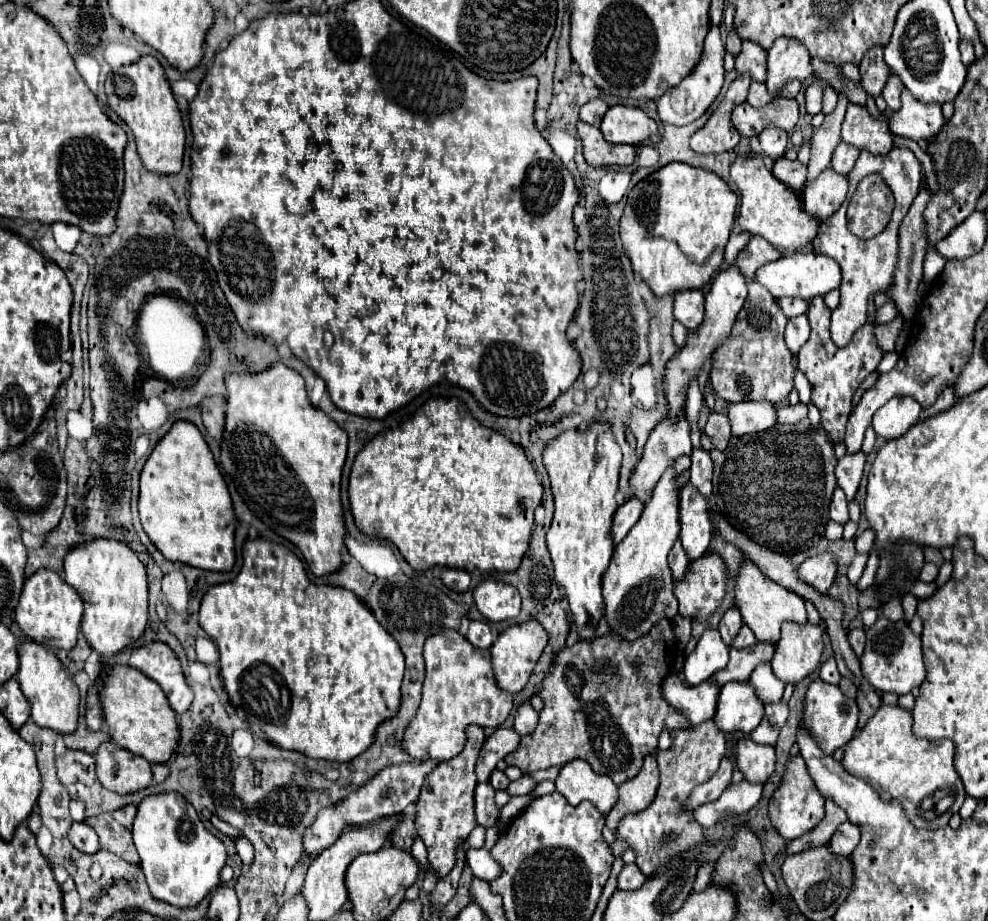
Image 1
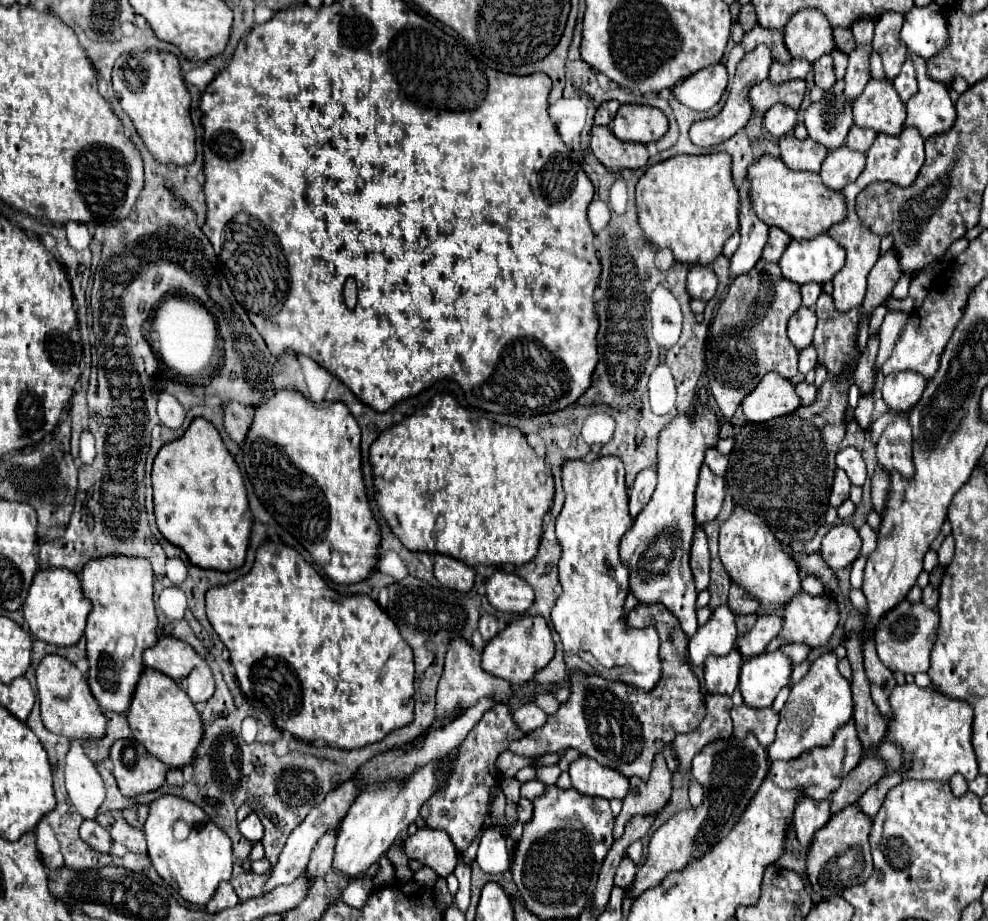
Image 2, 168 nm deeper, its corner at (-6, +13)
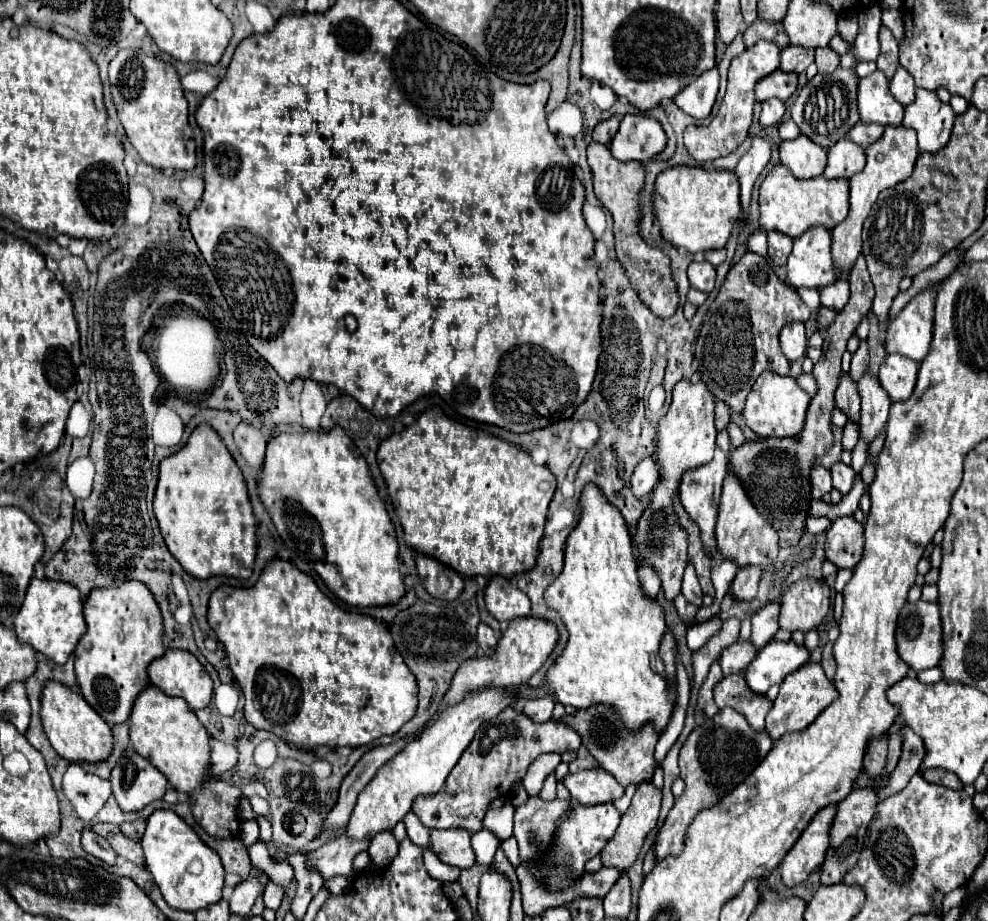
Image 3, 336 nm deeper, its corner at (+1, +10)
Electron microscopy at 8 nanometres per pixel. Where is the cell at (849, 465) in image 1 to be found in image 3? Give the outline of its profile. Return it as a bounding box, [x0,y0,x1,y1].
[832,463,854,495]

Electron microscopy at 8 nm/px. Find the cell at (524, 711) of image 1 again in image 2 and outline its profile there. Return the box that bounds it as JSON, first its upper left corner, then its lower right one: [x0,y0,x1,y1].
[533,694,559,714]

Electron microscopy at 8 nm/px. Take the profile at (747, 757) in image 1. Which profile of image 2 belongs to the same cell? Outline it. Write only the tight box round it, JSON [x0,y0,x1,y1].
[731,704,779,748]

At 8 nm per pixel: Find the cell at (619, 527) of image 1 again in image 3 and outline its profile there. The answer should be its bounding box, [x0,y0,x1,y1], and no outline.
[632,457,660,497]

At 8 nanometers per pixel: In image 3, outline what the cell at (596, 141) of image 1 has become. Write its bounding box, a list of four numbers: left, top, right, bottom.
[588,143,678,319]

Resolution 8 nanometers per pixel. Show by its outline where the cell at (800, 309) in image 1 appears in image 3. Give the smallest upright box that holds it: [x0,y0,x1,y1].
[798,287,820,311]

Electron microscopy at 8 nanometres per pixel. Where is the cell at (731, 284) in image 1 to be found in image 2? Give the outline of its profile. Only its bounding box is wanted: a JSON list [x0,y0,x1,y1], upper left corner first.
[729,198,769,278]

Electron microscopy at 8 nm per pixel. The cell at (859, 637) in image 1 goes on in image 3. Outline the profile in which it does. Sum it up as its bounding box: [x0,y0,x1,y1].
[878,727,926,799]

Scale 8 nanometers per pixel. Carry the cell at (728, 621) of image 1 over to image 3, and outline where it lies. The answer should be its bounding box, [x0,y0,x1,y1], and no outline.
[732,567,762,603]

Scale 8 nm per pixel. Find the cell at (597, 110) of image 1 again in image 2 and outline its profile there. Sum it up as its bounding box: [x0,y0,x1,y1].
[595,100,619,126]

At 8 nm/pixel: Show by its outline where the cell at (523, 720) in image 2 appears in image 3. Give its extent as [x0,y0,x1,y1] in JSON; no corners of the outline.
[524,697,556,723]

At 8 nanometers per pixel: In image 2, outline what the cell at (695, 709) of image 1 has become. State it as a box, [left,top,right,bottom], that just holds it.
[705,648,741,696]

